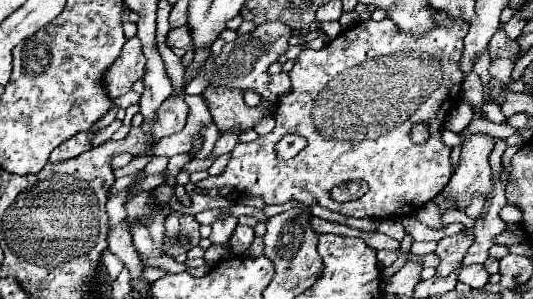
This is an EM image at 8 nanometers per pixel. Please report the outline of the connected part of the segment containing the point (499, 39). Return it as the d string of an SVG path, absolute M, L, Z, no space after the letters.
M499 28L493 34L493 40L489 40L489 54L493 58L495 56L503 56L503 58L509 58L511 62L517 62L517 42L511 42L507 38L507 34Z

